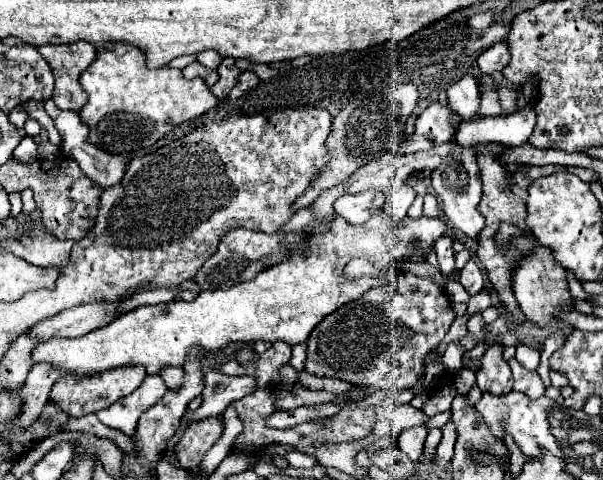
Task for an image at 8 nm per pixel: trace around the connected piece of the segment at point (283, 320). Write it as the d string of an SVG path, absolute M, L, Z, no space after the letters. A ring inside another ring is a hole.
M384 209L374 213L364 225L352 225L338 217L324 235L310 235L308 249L296 249L286 263L268 267L252 281L238 283L226 291L202 291L194 301L138 307L78 339L48 339L34 347L32 365L50 363L62 375L78 377L142 365L148 375L160 375L164 367L184 367L192 347L200 347L208 355L236 341L304 343L326 315L382 283L378 277L364 277L360 281L342 277L344 265L352 257L368 257L376 267L396 271L396 261L406 257L406 247L412 239L420 239L422 253L426 253L438 237L446 235L446 223L440 219L408 217L402 227L390 227L388 223L390 217Z

